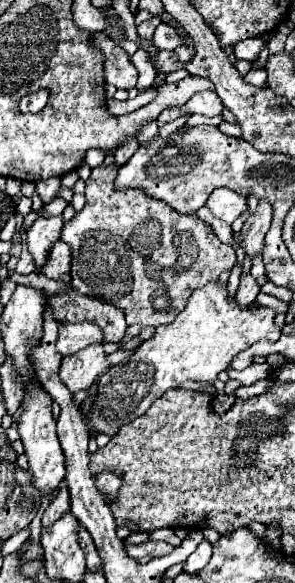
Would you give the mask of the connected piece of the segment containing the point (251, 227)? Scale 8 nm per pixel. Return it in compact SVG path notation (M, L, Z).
M260 200L256 212L248 216L242 232L238 236L234 236L234 240L246 250L246 254L250 258L254 258L256 254L262 252L264 236L270 228L270 222L272 222L272 206L270 206L270 202Z

